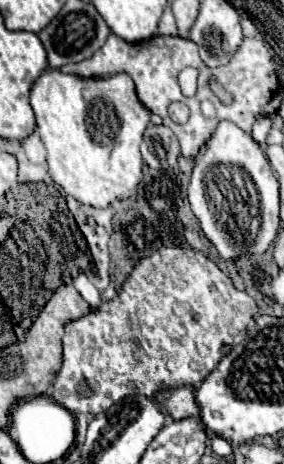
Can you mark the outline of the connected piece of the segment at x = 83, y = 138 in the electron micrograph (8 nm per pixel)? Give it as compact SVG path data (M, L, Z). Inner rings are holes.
M48 68L34 82L30 92L30 104L36 114L36 132L40 134L48 150L50 176L66 194L70 194L80 204L94 206L94 208L108 208L112 202L126 200L134 194L134 188L138 188L142 180L140 142L150 122L150 112L140 104L134 90L134 82L126 72L120 72L114 78L106 78L106 80L102 78L84 80Z

